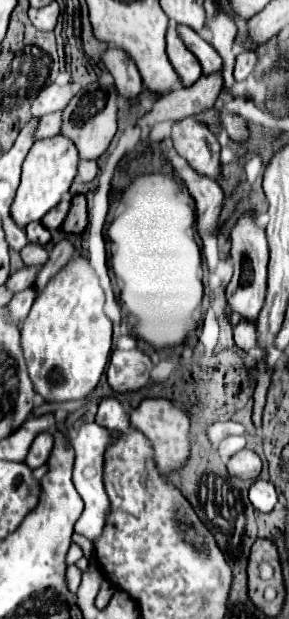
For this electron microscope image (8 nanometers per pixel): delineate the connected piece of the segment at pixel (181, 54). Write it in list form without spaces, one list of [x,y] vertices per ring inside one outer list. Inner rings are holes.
[[[170,23],[166,43],[168,43],[166,51],[168,51],[170,63],[176,69],[176,73],[180,75],[182,85],[184,87],[194,85],[202,75],[202,67],[200,67],[200,61],[186,49],[182,39],[178,39],[178,25],[176,23]]]

